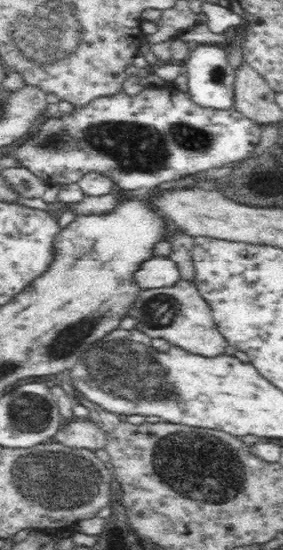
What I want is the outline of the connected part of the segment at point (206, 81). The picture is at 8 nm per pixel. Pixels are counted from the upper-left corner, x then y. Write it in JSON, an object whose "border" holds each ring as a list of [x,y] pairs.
{"border":[[[194,45],[187,59],[186,76],[188,78],[188,98],[196,106],[208,110],[234,110],[234,84],[236,81],[236,70],[230,63],[226,51],[218,46]]]}

